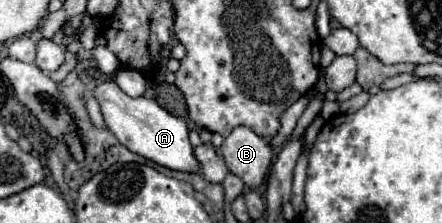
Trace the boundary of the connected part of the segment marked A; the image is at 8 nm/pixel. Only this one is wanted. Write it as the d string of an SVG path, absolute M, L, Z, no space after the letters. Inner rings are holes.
M106 80L104 84L100 84L96 88L94 96L98 98L98 102L102 106L106 126L120 140L120 144L124 144L128 150L132 150L160 166L166 166L170 170L200 172L200 164L194 156L194 148L188 138L188 126L184 120L168 114L156 100L150 100L146 96L132 98L132 96L124 94L114 80Z

